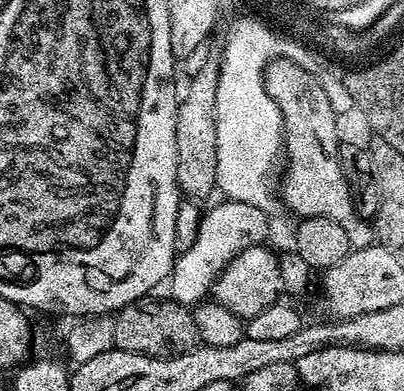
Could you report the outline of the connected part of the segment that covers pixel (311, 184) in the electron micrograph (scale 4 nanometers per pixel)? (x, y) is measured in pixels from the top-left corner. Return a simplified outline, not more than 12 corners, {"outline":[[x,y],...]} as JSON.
{"outline":[[269,62],[284,122],[278,187],[300,219],[373,246],[342,173],[338,116],[303,65]]}

